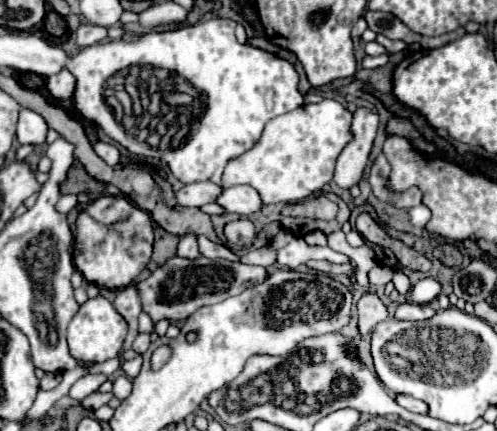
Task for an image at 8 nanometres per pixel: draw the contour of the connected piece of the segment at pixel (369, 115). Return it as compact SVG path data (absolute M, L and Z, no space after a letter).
M357 107L357 111L353 113L351 141L341 151L335 169L335 183L339 187L351 189L359 183L377 133L377 123L379 115L367 107Z

